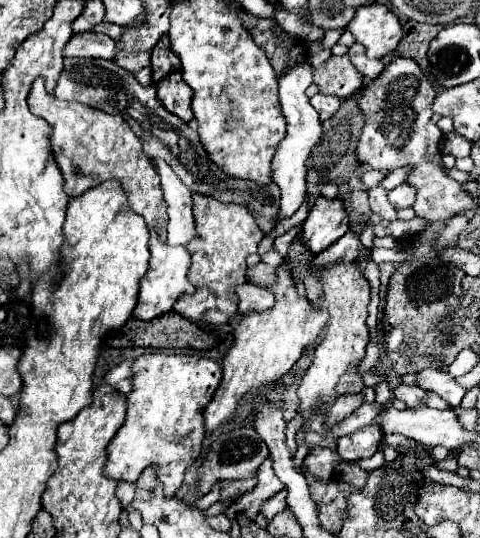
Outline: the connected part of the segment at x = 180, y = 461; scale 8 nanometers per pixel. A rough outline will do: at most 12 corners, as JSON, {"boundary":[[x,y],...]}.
{"boundary":[[143,354],[107,476],[157,464],[173,496],[223,378],[211,358]]}

